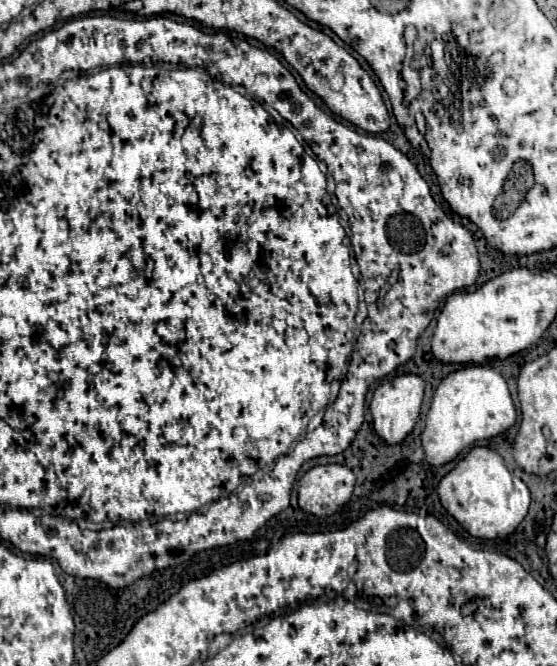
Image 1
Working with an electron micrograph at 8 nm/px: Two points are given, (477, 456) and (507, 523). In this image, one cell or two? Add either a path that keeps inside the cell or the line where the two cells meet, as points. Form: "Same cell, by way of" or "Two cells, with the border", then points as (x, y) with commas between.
Same cell, by way of (489, 488)

